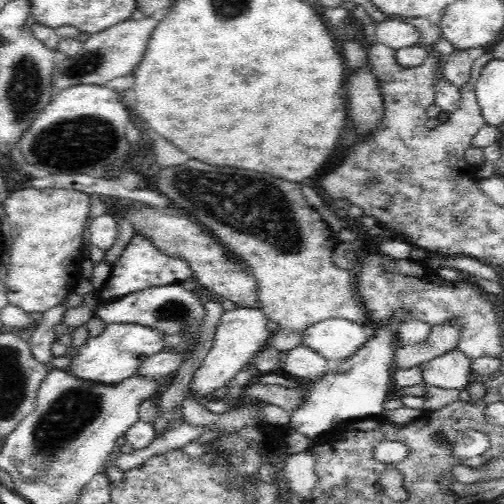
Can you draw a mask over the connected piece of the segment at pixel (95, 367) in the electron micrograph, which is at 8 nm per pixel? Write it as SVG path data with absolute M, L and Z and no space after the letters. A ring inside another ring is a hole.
M124 323L108 324L100 336L92 336L79 347L78 353L71 358L67 366L69 374L74 379L101 384L121 384L126 378L131 378L138 367L144 364L146 358L166 349L163 342L166 333L160 333L142 324Z

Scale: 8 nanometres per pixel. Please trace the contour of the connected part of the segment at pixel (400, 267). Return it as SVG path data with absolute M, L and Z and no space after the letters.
M381 251L378 260L369 260L367 253L359 253L360 270L356 273L356 291L375 325L390 324L394 311L406 309L409 317L427 322L432 327L438 324L461 324L461 338L457 350L464 352L472 361L483 358L501 358L503 352L500 322L488 295L468 281L466 276L455 279L442 278L438 271L412 258L394 259Z

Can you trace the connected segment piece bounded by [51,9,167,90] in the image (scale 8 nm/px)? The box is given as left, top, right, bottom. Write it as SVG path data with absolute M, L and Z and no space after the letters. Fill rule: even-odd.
M160 9L152 16L138 20L126 19L104 31L91 34L74 56L60 57L59 62L55 62L51 74L52 85L56 90L87 84L104 85L113 78L121 79L132 73L134 66L138 66L138 62L142 60L142 54L146 50L152 31L166 16L166 12L167 9Z

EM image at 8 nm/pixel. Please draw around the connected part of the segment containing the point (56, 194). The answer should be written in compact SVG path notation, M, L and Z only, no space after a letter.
M26 187L9 192L4 205L13 238L6 296L9 304L38 316L62 303L82 278L82 231L90 197L71 188Z

